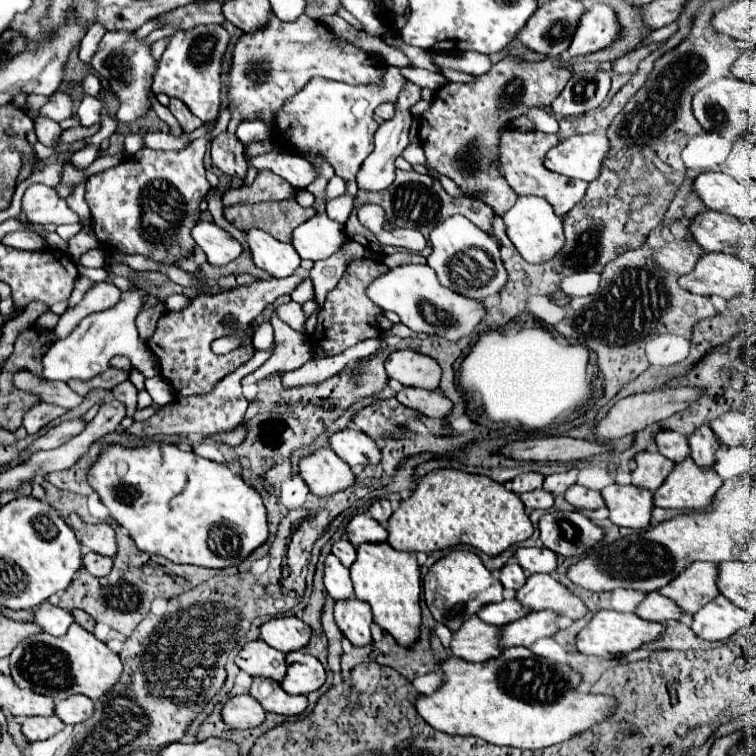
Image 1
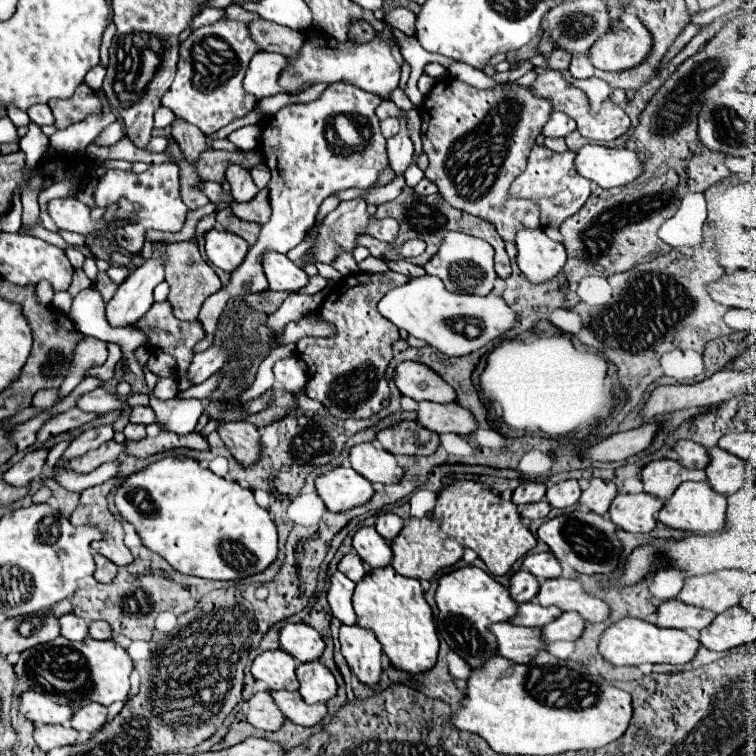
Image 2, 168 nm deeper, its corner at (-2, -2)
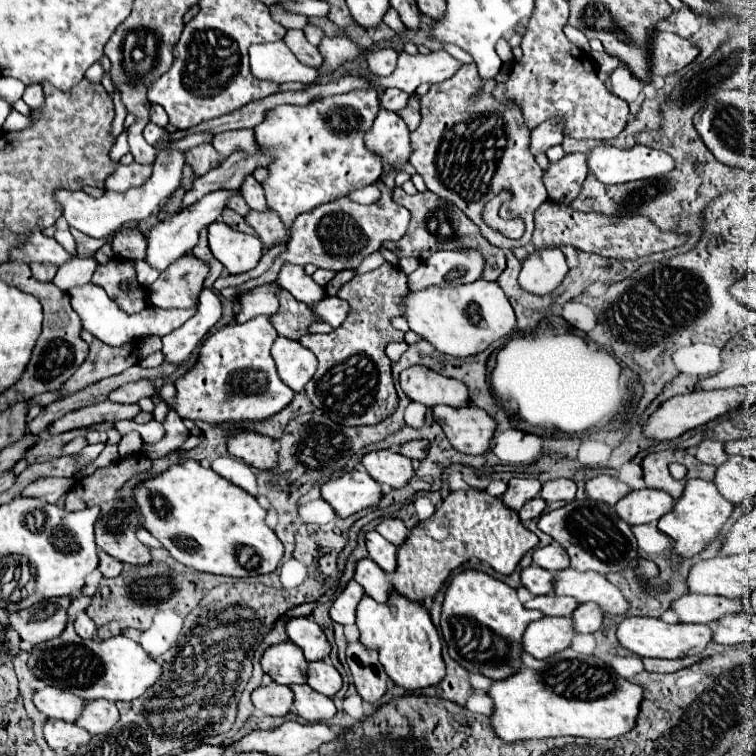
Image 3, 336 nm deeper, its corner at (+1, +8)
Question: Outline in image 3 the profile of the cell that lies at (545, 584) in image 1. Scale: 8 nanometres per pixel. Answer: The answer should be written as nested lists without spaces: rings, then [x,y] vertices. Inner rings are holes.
[[[570,567],[554,573],[554,593],[574,597],[580,603],[594,601],[612,615],[624,615],[628,611],[628,601],[620,589],[614,587],[604,575],[598,575],[594,571],[582,573]]]

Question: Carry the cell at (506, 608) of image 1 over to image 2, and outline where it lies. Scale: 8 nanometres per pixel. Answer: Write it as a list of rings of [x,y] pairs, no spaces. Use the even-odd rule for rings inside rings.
[[[525,601],[519,603],[519,611],[517,615],[509,621],[513,625],[525,625],[525,627],[543,627],[545,623],[549,623],[549,619],[557,619],[557,615],[561,615],[561,609],[557,607],[541,607],[535,601]]]

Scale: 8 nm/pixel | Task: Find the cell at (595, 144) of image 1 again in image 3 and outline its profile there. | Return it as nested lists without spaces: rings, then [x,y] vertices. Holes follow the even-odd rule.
[[[634,145],[632,149],[594,147],[588,155],[588,167],[598,181],[616,185],[652,179],[670,173],[676,165],[674,159],[660,149]]]

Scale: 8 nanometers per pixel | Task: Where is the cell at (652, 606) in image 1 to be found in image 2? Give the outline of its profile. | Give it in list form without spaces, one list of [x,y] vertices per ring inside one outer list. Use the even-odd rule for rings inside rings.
[[[677,599],[663,601],[657,607],[657,627],[673,627],[673,629],[703,629],[713,621],[715,613],[697,609],[693,605],[685,605]]]

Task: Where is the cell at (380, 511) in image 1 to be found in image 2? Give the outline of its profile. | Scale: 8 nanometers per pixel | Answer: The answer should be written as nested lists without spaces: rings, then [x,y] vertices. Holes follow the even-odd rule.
[[[381,513],[377,515],[377,523],[375,523],[375,529],[381,533],[383,539],[387,541],[393,541],[397,537],[397,533],[401,531],[403,527],[403,519],[395,513]]]

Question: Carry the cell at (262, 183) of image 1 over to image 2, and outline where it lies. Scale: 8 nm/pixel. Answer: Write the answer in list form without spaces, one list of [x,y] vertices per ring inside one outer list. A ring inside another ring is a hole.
[[[261,189],[251,201],[247,203],[231,203],[231,211],[243,219],[243,221],[257,221],[257,223],[267,223],[271,215],[271,203],[269,203],[269,191]]]

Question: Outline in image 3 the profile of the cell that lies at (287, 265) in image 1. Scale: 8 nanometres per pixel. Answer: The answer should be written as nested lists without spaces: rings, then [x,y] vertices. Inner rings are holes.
[[[284,265],[282,273],[278,275],[278,283],[282,285],[282,289],[290,291],[298,301],[302,301],[310,307],[328,297],[326,289],[320,287],[318,283],[314,283],[314,279],[310,275],[306,275],[304,269],[298,265]]]

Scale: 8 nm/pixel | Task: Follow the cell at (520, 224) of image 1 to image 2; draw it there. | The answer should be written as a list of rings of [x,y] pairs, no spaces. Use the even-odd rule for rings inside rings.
[[[521,227],[515,245],[519,251],[517,265],[533,283],[555,277],[567,261],[565,245],[549,239],[543,227]]]

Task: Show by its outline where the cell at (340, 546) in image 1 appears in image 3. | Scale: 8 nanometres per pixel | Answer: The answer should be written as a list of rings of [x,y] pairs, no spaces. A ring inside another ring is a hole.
[[[362,559],[356,565],[356,575],[354,579],[364,587],[364,591],[378,603],[386,603],[390,599],[392,585],[388,581],[388,575],[372,561],[372,559]]]

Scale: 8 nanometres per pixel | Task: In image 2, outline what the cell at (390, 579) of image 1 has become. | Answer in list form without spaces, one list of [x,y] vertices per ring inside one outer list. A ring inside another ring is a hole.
[[[391,565],[371,569],[355,587],[353,607],[357,613],[357,623],[375,633],[385,655],[395,667],[403,667],[409,673],[421,673],[435,665],[439,639],[433,625],[431,607],[427,605],[421,583],[415,577],[397,575]]]

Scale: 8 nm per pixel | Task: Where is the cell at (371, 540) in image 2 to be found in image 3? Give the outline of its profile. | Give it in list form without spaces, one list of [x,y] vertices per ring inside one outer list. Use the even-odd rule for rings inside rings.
[[[370,531],[366,535],[366,547],[370,553],[370,559],[374,559],[386,573],[396,571],[396,551],[398,547],[386,541],[378,531]]]

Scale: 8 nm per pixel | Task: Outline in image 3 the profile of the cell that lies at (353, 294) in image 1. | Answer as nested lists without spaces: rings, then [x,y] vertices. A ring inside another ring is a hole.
[[[390,263],[370,273],[354,275],[338,295],[350,303],[350,317],[332,333],[304,335],[300,339],[300,343],[318,357],[318,371],[304,391],[314,407],[324,411],[334,423],[376,425],[396,411],[398,395],[390,373],[390,359],[384,349],[392,341],[404,341],[404,333],[392,327],[392,317],[404,313],[402,297],[406,295],[406,275],[396,271]]]

